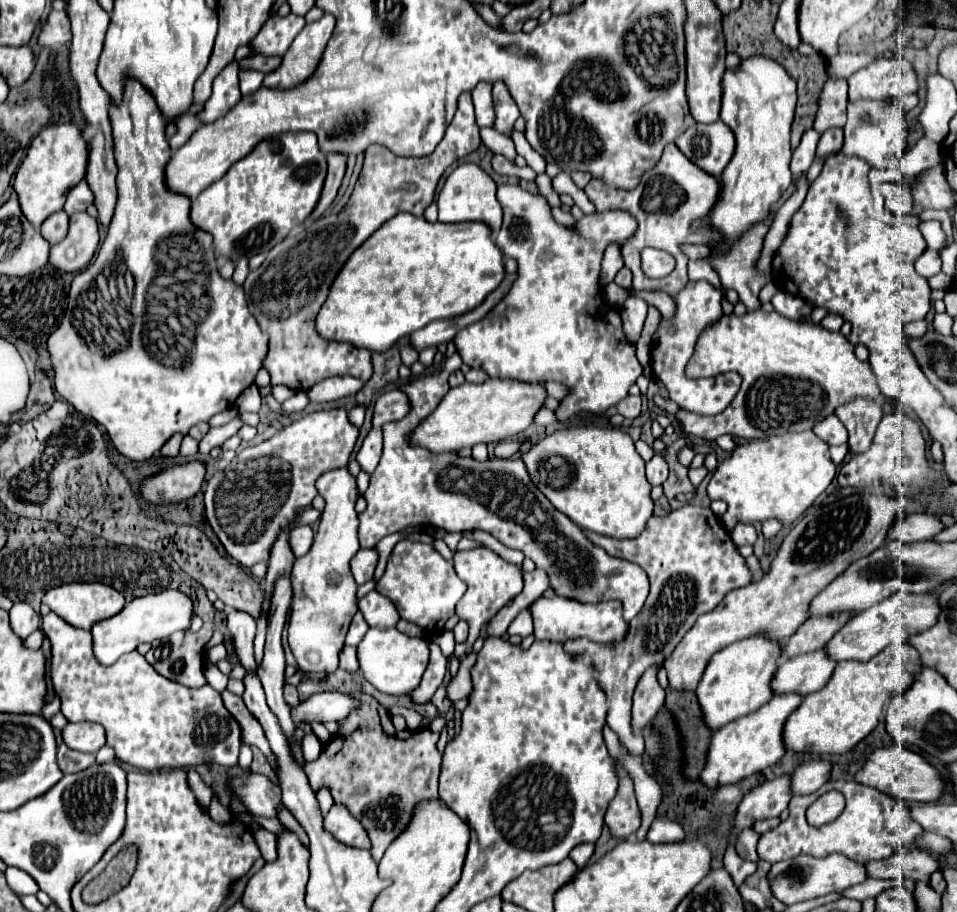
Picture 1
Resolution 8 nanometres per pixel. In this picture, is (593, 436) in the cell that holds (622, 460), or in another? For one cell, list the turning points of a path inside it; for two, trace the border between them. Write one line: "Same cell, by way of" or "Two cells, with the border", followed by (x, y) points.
Same cell, by way of (618, 461), (609, 452)

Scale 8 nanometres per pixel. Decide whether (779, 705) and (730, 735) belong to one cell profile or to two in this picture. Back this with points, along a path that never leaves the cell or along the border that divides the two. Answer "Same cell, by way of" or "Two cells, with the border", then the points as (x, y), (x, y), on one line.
Same cell, by way of (749, 747), (733, 740)

